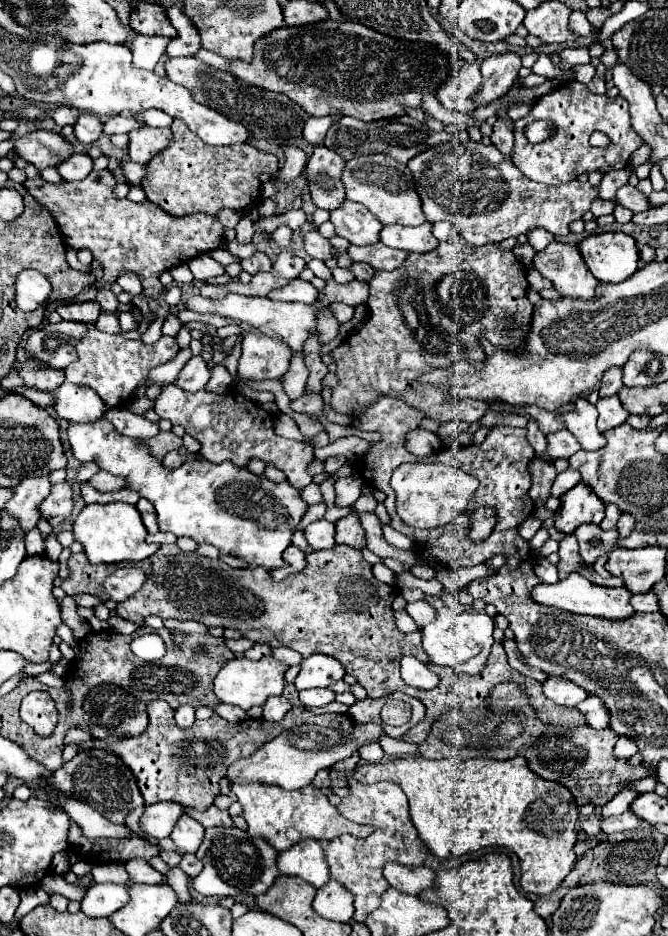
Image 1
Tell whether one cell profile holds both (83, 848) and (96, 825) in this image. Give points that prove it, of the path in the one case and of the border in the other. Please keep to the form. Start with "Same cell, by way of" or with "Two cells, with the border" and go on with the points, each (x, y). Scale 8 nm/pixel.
Two cells, with the border (72, 824), (81, 827), (82, 836), (85, 836), (90, 840), (97, 840), (98, 838), (127, 838), (130, 837), (131, 831)

